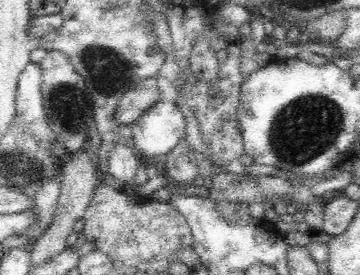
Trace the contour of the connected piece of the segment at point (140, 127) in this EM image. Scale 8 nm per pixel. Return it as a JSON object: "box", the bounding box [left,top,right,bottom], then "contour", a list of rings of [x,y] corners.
{"box":[129,99,187,161],"contour":[[[161,99],[129,129],[133,133],[133,149],[141,157],[161,161],[181,143],[187,133],[185,109],[181,103]]]}

